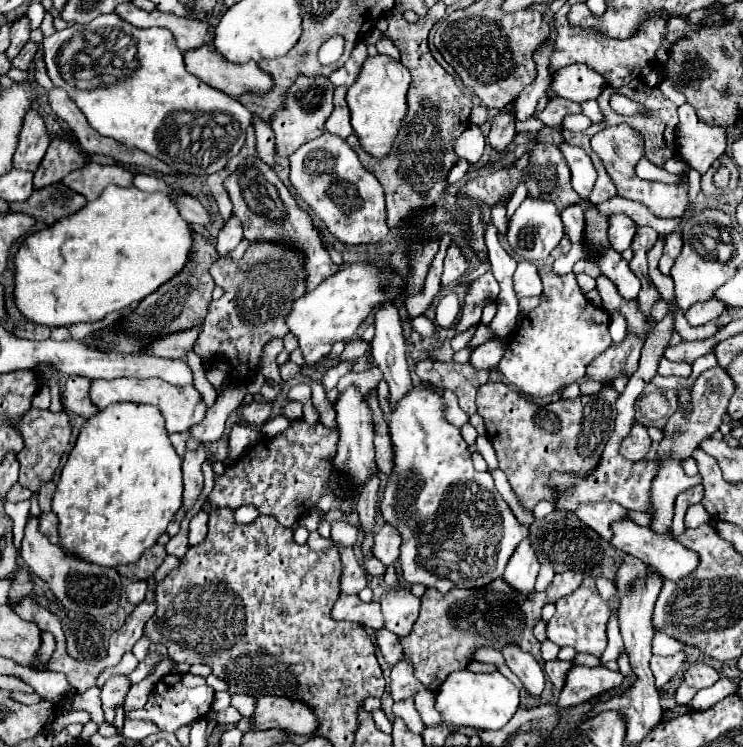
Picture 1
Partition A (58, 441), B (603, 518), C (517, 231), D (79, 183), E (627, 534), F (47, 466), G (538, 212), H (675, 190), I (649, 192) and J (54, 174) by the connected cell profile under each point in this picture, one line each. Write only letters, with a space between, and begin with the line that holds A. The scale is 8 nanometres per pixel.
A F
B
C G
D
E
H I
J

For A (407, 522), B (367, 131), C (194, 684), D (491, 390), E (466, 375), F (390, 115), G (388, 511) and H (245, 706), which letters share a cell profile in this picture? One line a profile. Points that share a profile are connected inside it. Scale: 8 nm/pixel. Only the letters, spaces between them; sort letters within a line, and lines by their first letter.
A G
B F
C
D
E
H

